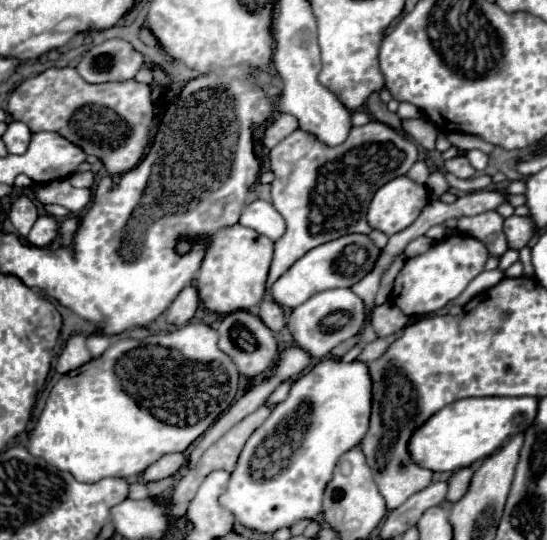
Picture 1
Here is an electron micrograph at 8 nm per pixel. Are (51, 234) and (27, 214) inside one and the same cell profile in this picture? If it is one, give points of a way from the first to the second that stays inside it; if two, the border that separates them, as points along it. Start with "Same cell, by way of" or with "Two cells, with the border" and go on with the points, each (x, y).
Two cells, with the border (25, 241), (27, 239), (27, 236), (29, 235), (29, 232), (31, 231), (31, 228), (33, 228), (35, 222), (40, 218), (41, 215)

